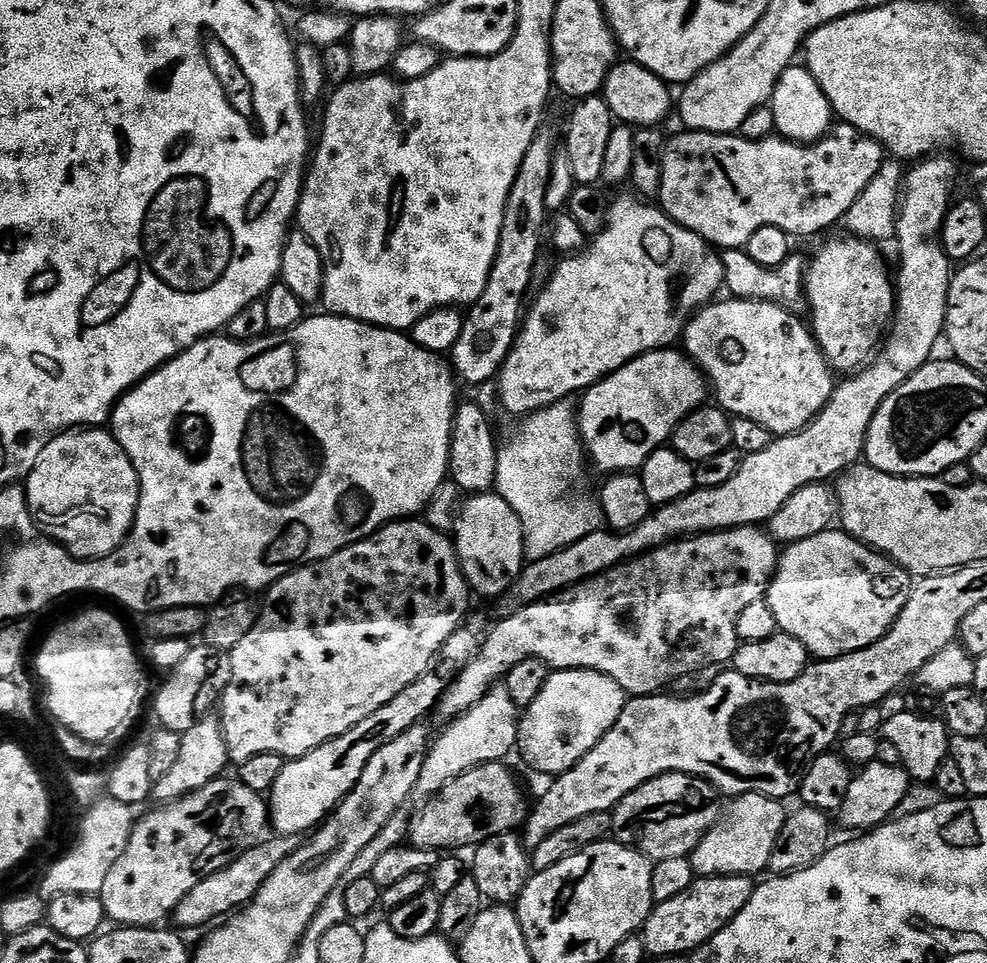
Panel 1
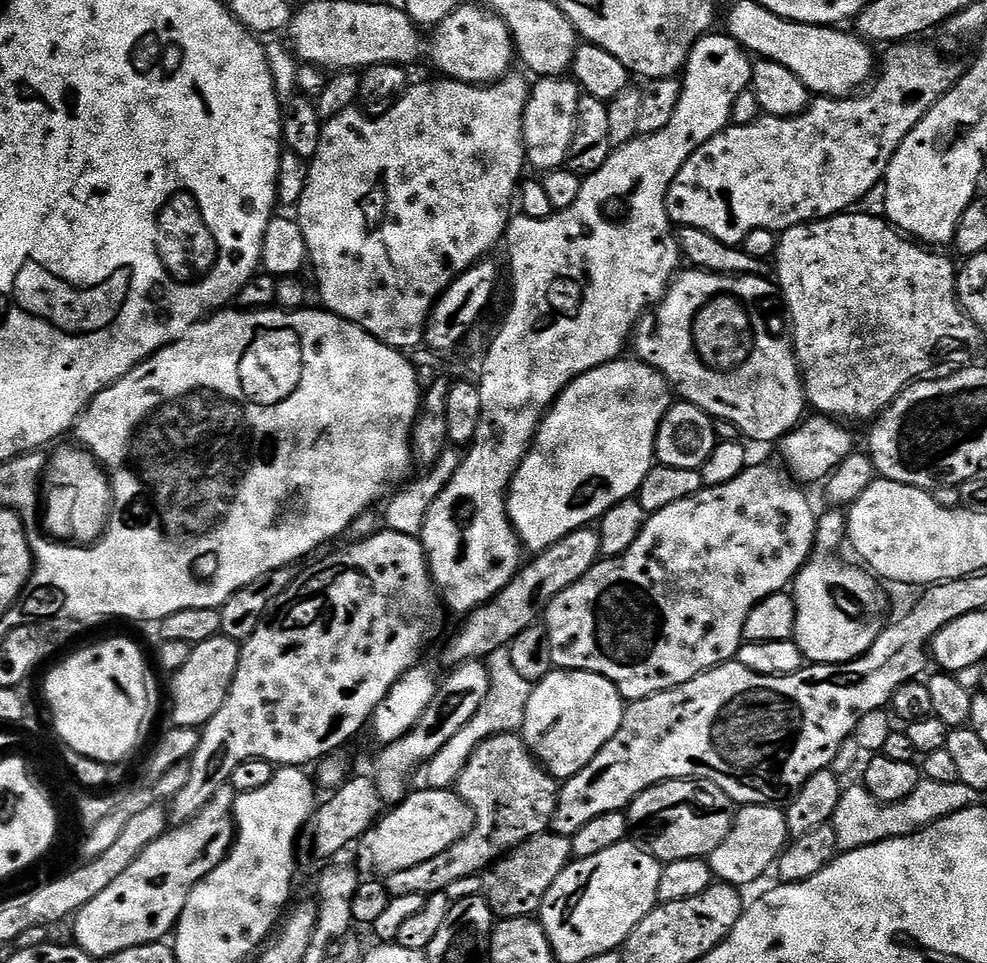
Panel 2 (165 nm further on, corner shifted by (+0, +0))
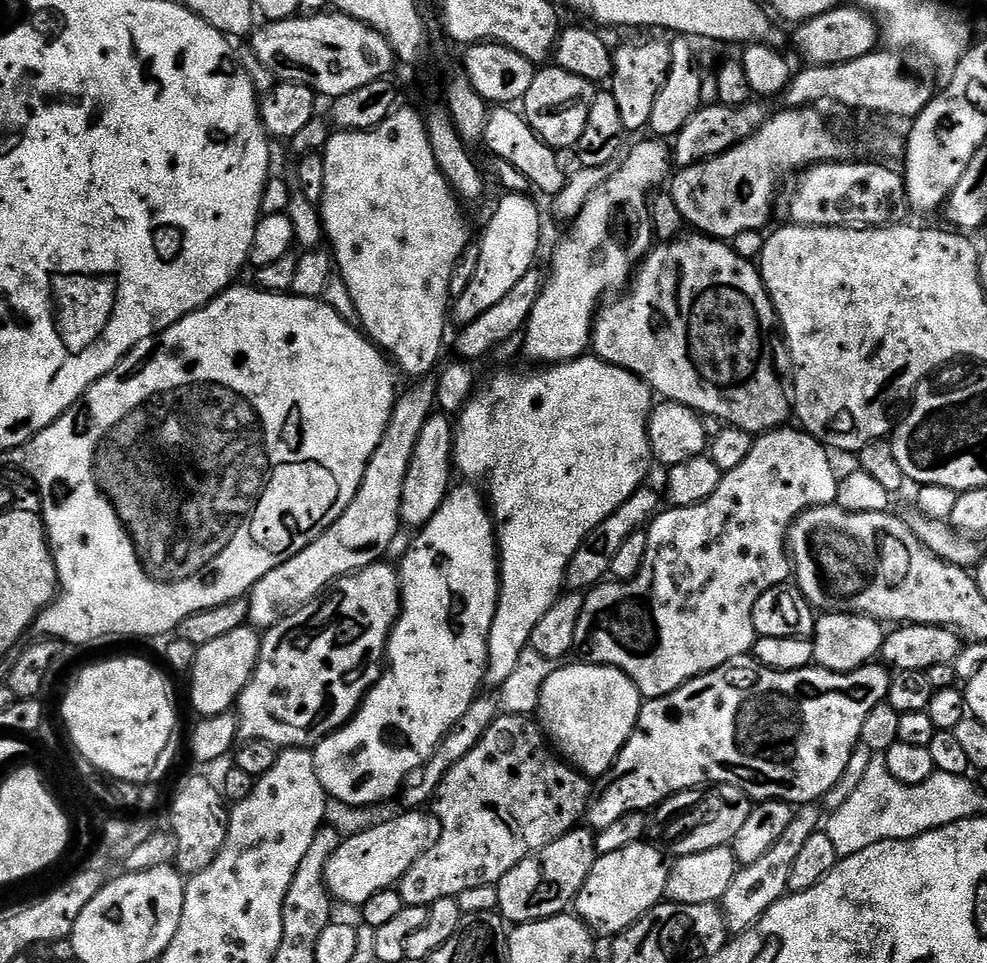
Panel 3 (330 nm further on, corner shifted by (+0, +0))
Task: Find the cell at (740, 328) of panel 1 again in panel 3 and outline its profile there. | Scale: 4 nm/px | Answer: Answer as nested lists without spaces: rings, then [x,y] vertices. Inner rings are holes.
[[[703,234],[691,235],[657,243],[639,265],[630,287],[623,293],[625,296],[621,300],[614,301],[613,304],[605,303],[599,309],[590,328],[591,351],[606,363],[624,368],[640,380],[646,381],[657,397],[684,404],[687,408],[692,408],[704,416],[713,416],[723,420],[725,425],[733,428],[741,428],[753,434],[771,432],[781,427],[787,421],[784,419],[790,416],[790,400],[786,395],[785,385],[784,388],[780,385],[780,380],[776,377],[776,368],[772,365],[772,356],[768,353],[768,339],[772,336],[772,327],[775,329],[778,324],[776,307],[773,306],[764,280],[760,277],[759,267],[753,261],[742,258],[736,253],[731,243]]]

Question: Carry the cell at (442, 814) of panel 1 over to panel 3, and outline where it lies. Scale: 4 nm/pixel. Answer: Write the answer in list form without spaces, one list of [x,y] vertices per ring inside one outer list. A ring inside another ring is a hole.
[[[404,810],[391,820],[373,823],[352,837],[341,839],[338,850],[330,858],[324,871],[324,883],[329,893],[341,904],[361,905],[378,890],[399,885],[400,879],[414,866],[414,862],[427,850],[434,839],[434,824],[420,810]]]

